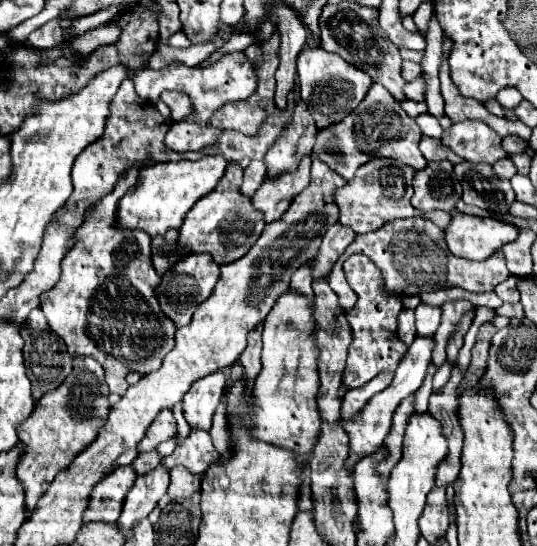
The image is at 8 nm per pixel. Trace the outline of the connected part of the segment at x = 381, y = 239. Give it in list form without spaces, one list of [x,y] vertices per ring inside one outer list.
[[[420,216],[406,218],[406,220],[392,220],[390,224],[382,226],[378,232],[358,234],[356,240],[346,248],[346,252],[338,258],[336,266],[332,268],[328,276],[328,284],[336,292],[338,302],[346,312],[356,304],[357,300],[342,270],[344,260],[352,254],[364,254],[372,258],[372,262],[382,270],[386,290],[394,294],[406,294],[406,296],[420,294],[422,290],[452,288],[452,286],[460,286],[468,292],[490,292],[502,280],[510,276],[502,252],[498,252],[498,256],[492,256],[490,260],[484,260],[484,262],[458,260],[458,256],[450,256],[450,250],[446,248],[446,242],[444,242],[444,230],[436,226],[434,222]]]

